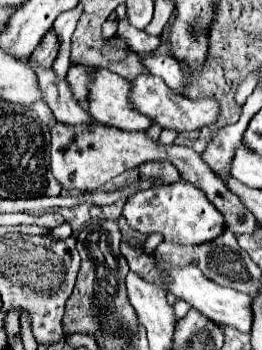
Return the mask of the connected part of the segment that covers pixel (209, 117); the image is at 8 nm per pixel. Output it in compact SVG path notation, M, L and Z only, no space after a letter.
M143 73L139 75L133 83L133 95L131 101L135 105L135 109L139 109L141 113L145 113L147 117L153 119L153 123L159 123L163 129L177 129L179 133L185 131L195 131L201 129L205 125L211 125L217 121L219 117L219 103L215 97L203 97L203 99L189 99L183 95L177 95L175 91L171 91L165 81L161 77Z

